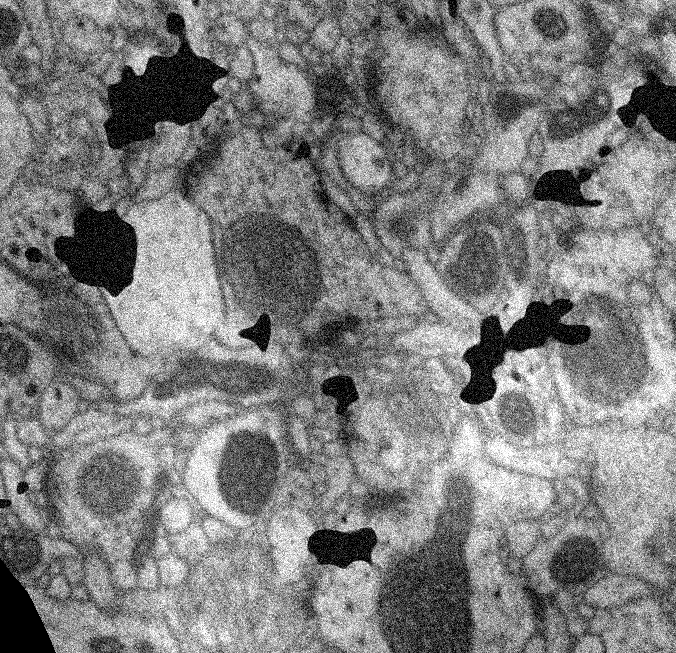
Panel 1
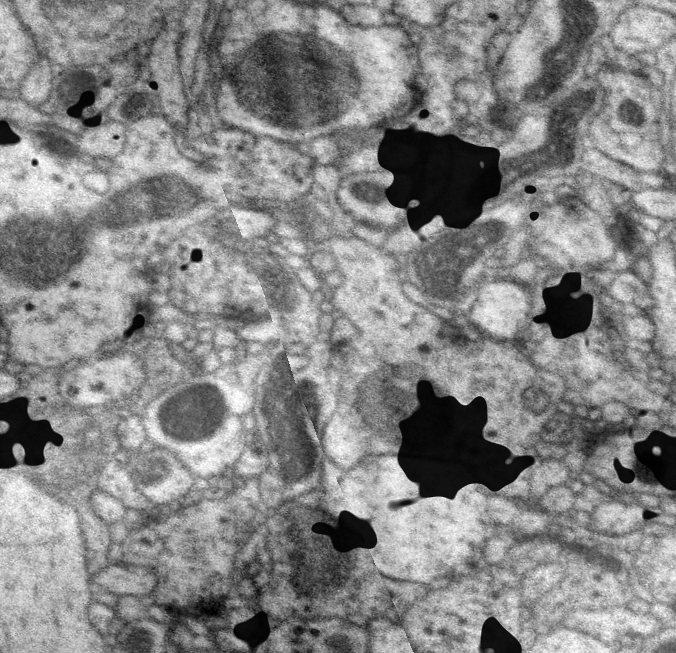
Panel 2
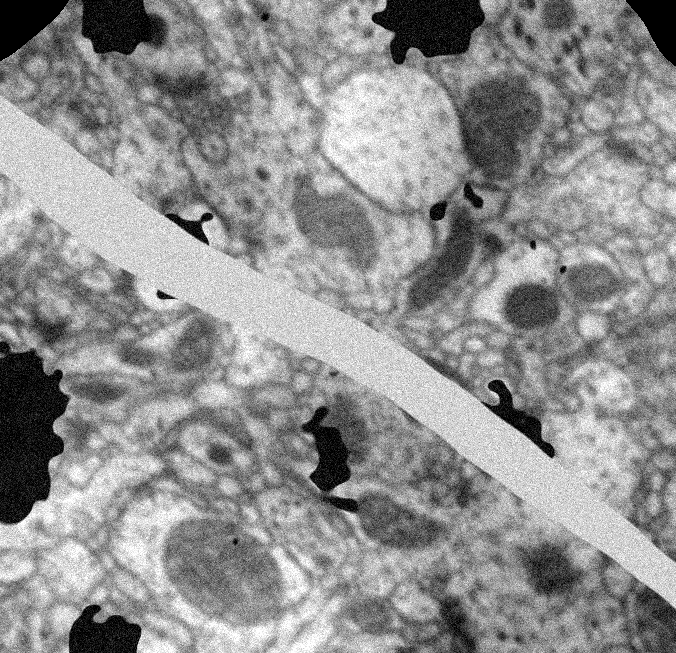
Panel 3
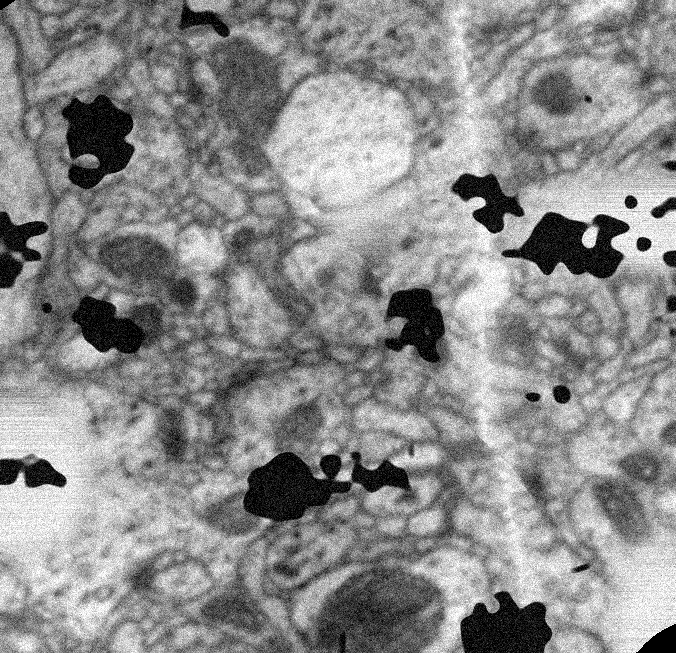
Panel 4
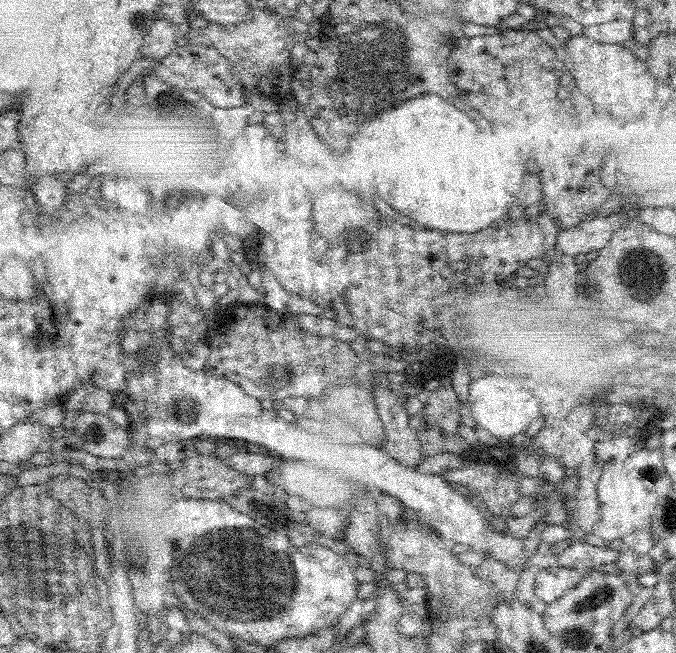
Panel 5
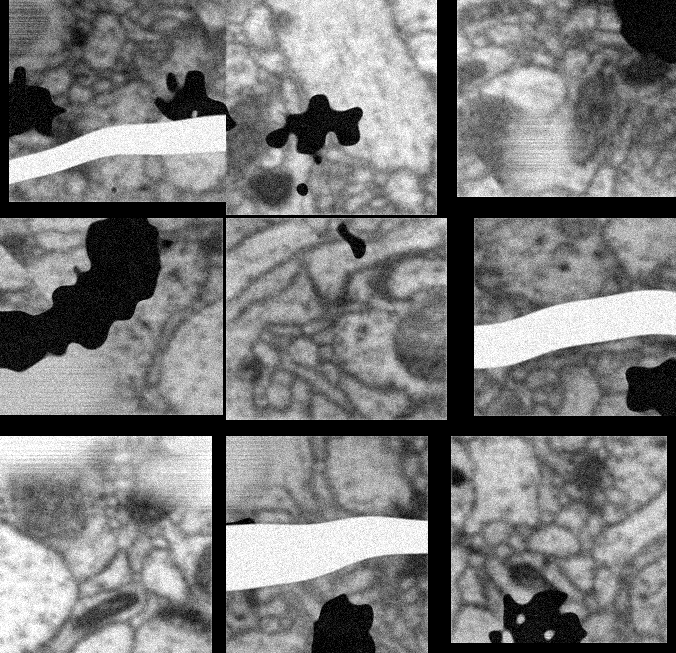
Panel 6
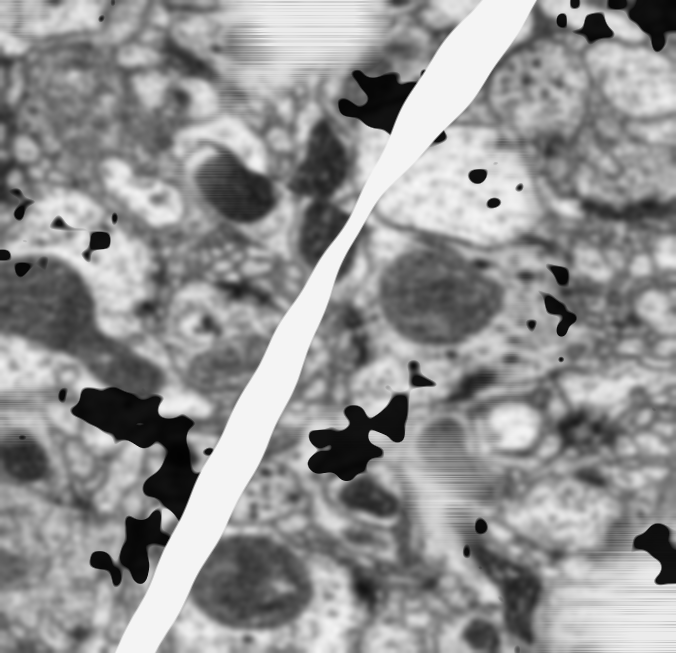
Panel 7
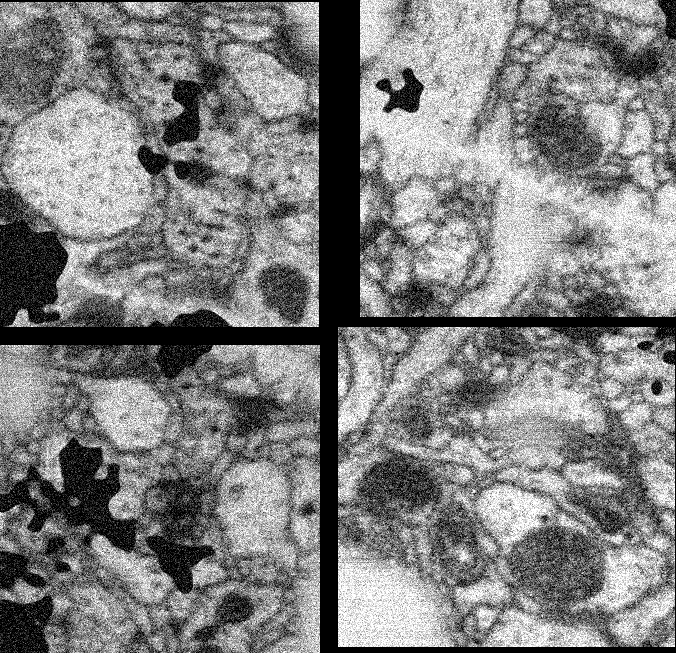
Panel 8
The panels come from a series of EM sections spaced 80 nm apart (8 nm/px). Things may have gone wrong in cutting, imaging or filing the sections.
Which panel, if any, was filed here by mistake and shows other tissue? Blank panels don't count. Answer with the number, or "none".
none

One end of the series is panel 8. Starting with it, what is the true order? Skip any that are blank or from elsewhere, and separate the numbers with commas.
8, 6, 5, 4, 3, 2, 7, 1

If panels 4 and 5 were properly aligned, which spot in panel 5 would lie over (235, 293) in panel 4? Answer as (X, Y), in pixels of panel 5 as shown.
(271, 201)

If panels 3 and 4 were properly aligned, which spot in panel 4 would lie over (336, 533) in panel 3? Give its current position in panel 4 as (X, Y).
(278, 540)

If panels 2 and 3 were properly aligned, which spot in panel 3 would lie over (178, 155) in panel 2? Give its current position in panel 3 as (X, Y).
(361, 545)

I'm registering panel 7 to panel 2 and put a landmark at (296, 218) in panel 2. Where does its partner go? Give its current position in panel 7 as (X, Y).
(288, 451)

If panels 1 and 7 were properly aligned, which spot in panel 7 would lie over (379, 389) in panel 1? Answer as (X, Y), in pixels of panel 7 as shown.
(261, 338)

